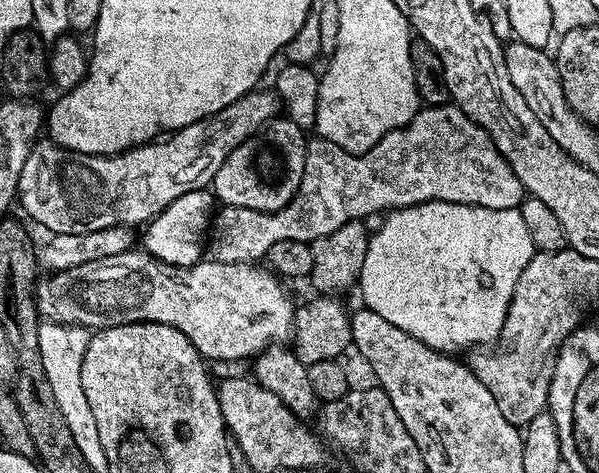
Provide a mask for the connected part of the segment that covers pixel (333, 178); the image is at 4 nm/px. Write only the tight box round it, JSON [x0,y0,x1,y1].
[208,104,524,264]

